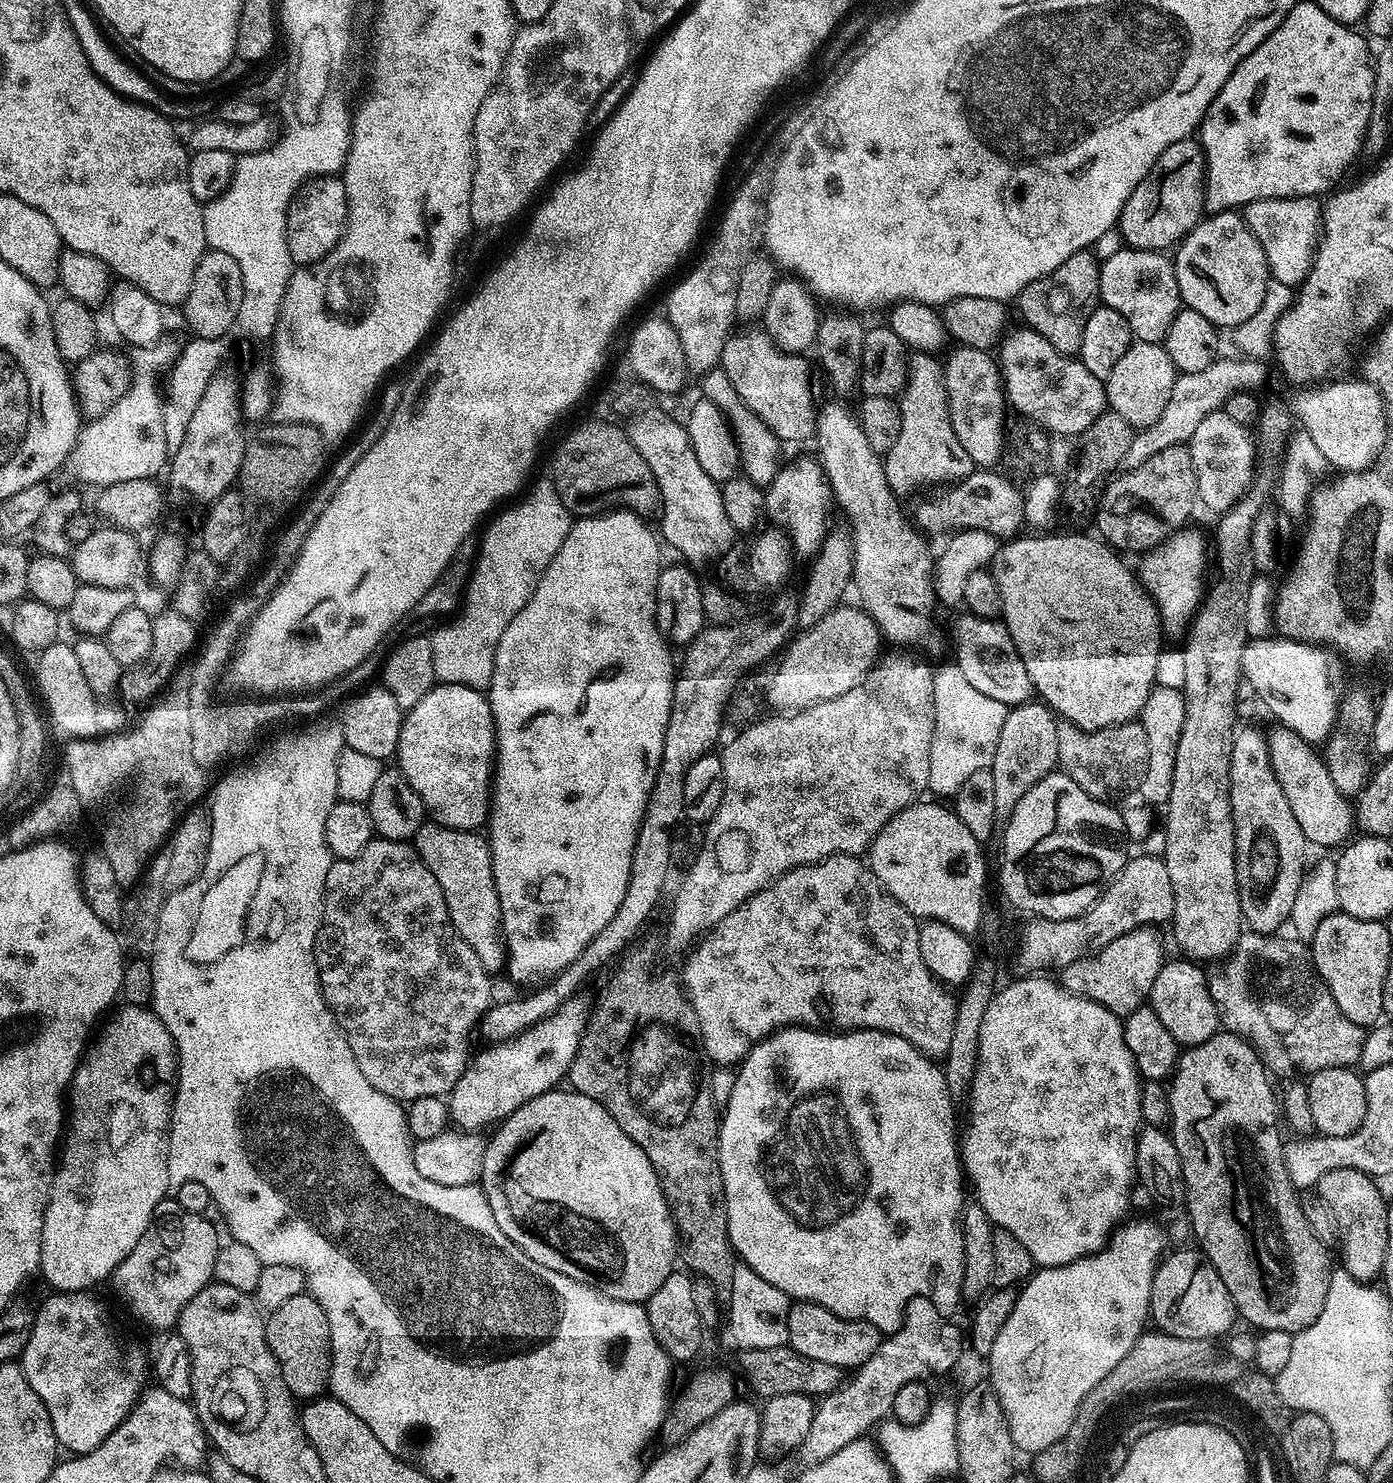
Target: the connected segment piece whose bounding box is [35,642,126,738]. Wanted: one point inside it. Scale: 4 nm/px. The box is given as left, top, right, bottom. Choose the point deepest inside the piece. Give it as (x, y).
(58, 674)

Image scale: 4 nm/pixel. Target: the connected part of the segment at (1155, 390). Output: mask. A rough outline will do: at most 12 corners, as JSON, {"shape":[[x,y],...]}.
{"shape":[[1136,340],[1104,381],[1108,408],[1154,426],[1177,378],[1163,343]]}

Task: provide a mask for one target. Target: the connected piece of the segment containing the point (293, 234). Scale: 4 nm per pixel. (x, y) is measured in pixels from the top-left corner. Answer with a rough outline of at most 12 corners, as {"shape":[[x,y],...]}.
{"shape":[[317,178],[288,207],[293,265],[317,264],[348,226],[343,179]]}

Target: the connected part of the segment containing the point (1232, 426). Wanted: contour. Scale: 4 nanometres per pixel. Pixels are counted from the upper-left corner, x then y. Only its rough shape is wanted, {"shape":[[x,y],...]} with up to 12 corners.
{"shape":[[1230,414],[1188,441],[1198,500],[1230,510],[1252,484],[1257,445]]}

